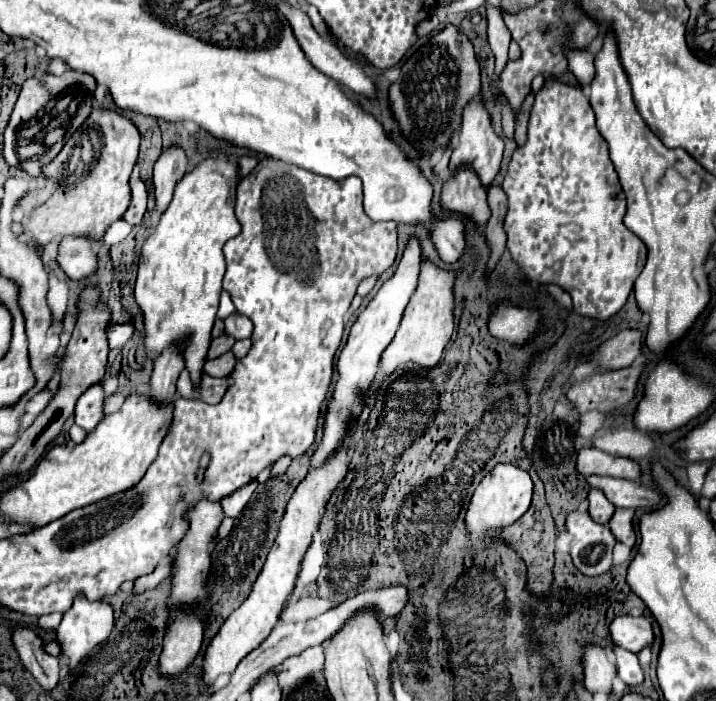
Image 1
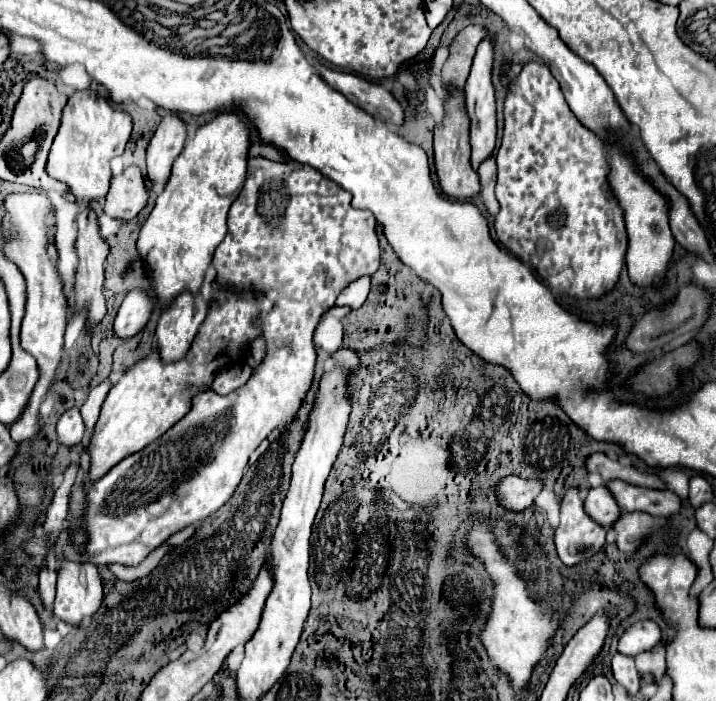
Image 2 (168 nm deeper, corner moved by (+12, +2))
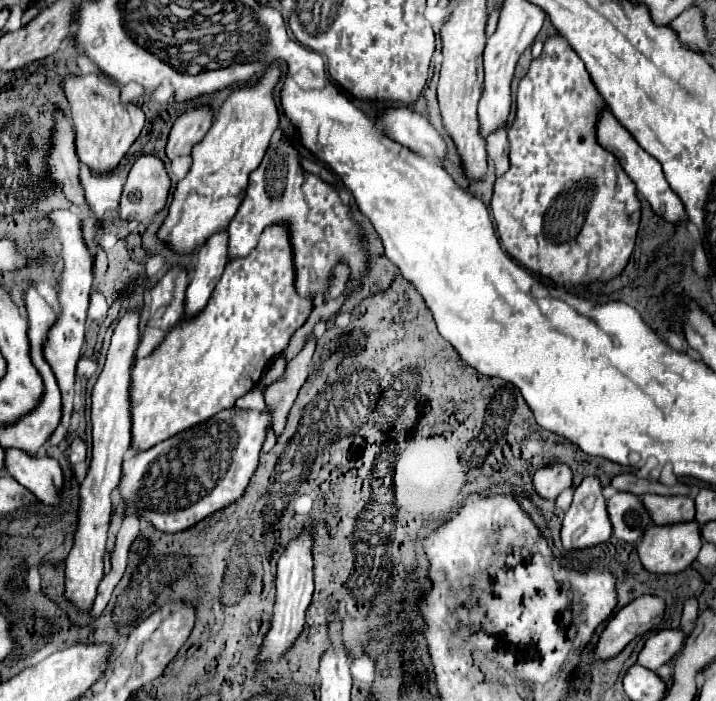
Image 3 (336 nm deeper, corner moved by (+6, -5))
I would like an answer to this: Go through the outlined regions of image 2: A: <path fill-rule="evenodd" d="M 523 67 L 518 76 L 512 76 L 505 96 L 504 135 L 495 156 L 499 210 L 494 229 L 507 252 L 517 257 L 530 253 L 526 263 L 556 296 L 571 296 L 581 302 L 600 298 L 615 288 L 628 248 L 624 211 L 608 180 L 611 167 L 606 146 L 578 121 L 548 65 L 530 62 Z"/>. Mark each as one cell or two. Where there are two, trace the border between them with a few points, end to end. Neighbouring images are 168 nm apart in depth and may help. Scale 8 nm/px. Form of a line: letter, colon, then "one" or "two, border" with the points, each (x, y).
A: one

